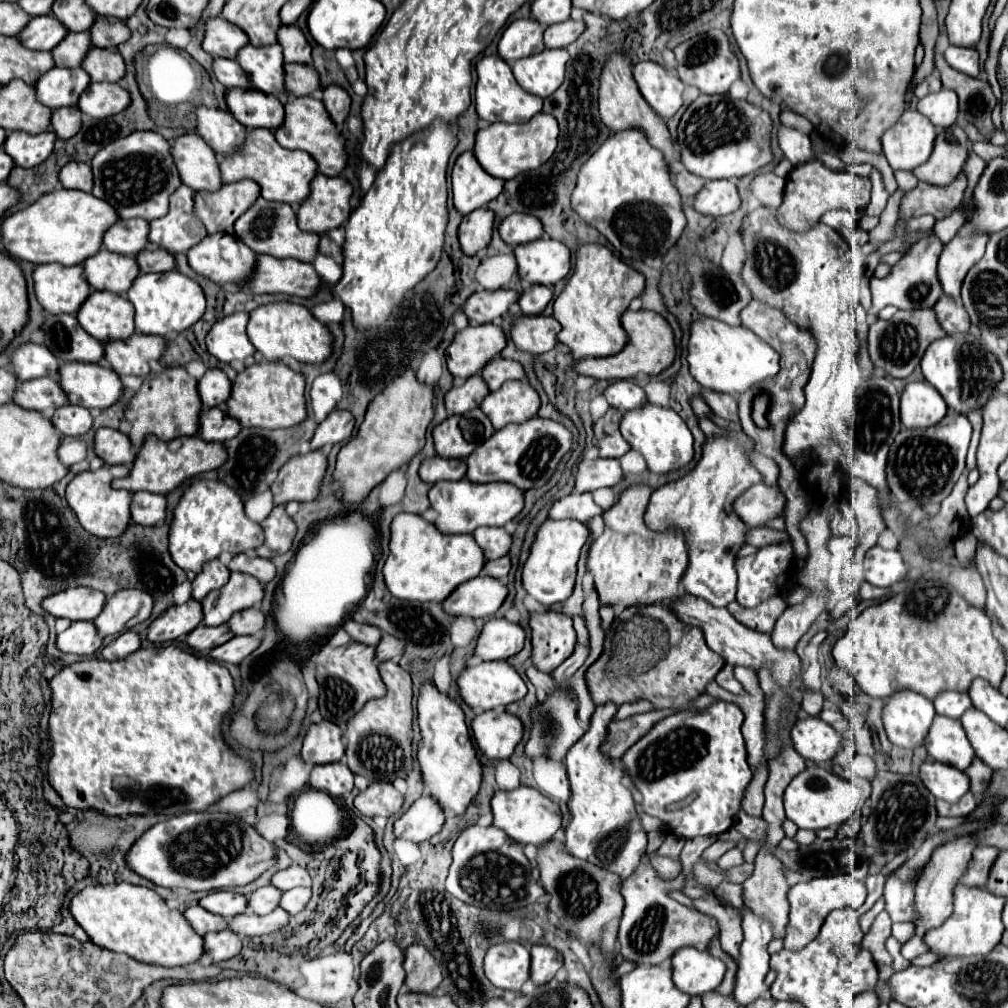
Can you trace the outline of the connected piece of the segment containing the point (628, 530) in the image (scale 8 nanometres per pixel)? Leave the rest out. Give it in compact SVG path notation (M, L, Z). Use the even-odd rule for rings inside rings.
M631 485L627 491L623 491L621 499L609 511L603 513L605 531L593 541L593 545L587 553L587 571L593 575L593 583L595 583L601 605L647 607L647 605L657 605L657 603L671 605L679 599L679 581L689 563L687 549L683 543L683 537L677 531L655 533L645 527L643 513L645 513L649 497L651 497L651 489L647 485Z

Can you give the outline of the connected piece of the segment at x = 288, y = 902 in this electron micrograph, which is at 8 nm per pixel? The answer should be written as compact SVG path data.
M295 887L295 889L283 893L281 907L283 907L287 913L297 915L299 911L305 909L305 905L309 903L309 899L311 899L311 889L307 889L307 887Z

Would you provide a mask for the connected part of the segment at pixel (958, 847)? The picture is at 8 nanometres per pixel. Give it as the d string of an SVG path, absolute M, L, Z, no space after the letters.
M973 829L973 831L967 831L967 833L959 833L955 835L953 839L945 841L943 845L935 847L927 865L923 867L919 879L917 879L917 885L915 885L915 901L913 901L913 907L917 911L917 919L913 921L915 925L915 935L911 935L911 939L907 939L907 943L903 943L901 947L901 955L911 961L923 953L927 953L927 945L923 943L923 935L933 929L933 927L939 927L945 919L949 919L951 911L953 911L953 889L957 885L957 881L965 875L967 871L967 863L971 859L971 853L973 849L977 847L977 833L981 829Z

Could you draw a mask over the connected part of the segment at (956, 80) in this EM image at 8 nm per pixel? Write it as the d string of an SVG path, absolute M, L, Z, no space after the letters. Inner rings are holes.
M939 49L935 51L935 63L943 87L949 87L959 95L959 111L965 115L965 119L971 121L983 135L991 135L991 111L995 107L995 95L989 83L955 71L951 65L945 63L943 53Z

